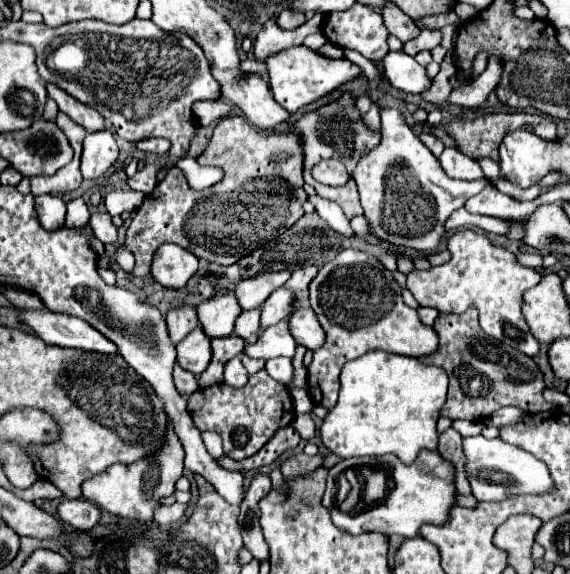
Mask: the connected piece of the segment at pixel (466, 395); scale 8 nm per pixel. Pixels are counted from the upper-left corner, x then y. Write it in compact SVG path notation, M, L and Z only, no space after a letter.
M475 308L467 310L461 316L439 314L433 328L439 336L437 352L419 360L425 364L441 366L449 374L449 394L441 416L447 416L451 420L461 418L471 422L483 422L503 406L517 406L529 414L553 408L553 404L547 406L543 400L545 382L533 358L509 348L507 344L501 344L499 340L487 338L481 332Z

